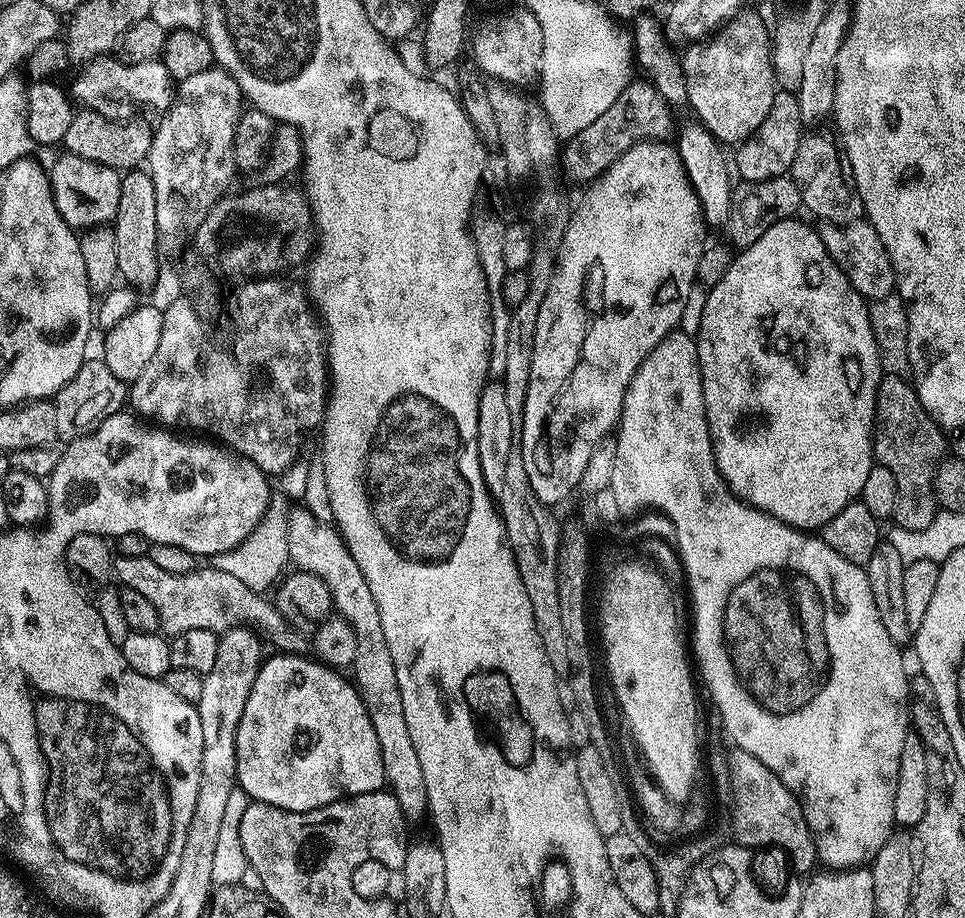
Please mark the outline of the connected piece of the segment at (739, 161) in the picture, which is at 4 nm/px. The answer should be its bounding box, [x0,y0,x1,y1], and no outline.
[734,91,806,182]

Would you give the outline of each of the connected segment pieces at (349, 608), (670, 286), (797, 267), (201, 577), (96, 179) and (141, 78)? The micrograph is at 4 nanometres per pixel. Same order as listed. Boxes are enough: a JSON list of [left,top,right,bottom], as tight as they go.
[[286,506,428,822],[518,140,706,506],[694,219,882,530],[114,555,309,654],[50,155,121,230],[72,58,174,122]]

